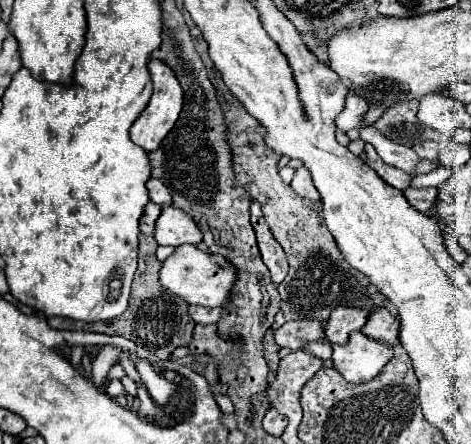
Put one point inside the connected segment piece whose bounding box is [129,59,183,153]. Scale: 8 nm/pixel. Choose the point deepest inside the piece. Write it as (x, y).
(161, 114)

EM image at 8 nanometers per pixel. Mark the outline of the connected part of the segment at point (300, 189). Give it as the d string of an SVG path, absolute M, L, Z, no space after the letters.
M299 167L299 169L295 171L295 177L293 177L293 181L291 181L291 189L293 189L299 197L303 197L303 199L311 199L311 201L317 201L317 199L319 199L319 193L315 191L315 185L313 185L313 181L311 181L311 175L309 175L309 171L307 171L305 167Z

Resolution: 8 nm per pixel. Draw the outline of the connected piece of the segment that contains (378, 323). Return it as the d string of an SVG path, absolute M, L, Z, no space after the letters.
M379 309L369 315L369 321L363 327L363 335L371 337L379 343L397 347L399 345L399 327L401 327L401 323L395 313L391 313L389 309Z

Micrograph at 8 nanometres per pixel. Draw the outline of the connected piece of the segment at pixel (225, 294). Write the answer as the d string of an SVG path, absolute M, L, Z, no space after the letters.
M193 245L177 247L177 251L169 259L165 259L161 267L163 287L179 295L189 305L201 305L201 307L227 307L237 279L239 279L237 267L233 263L227 263L223 255L203 253Z

